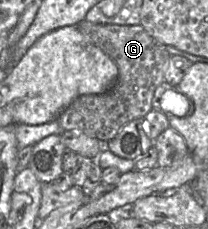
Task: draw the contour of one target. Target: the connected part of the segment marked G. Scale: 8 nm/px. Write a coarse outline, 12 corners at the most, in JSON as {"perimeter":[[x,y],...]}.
{"perimeter":[[75,25],[114,85],[56,118],[105,144],[152,110],[171,57],[140,25]]}

